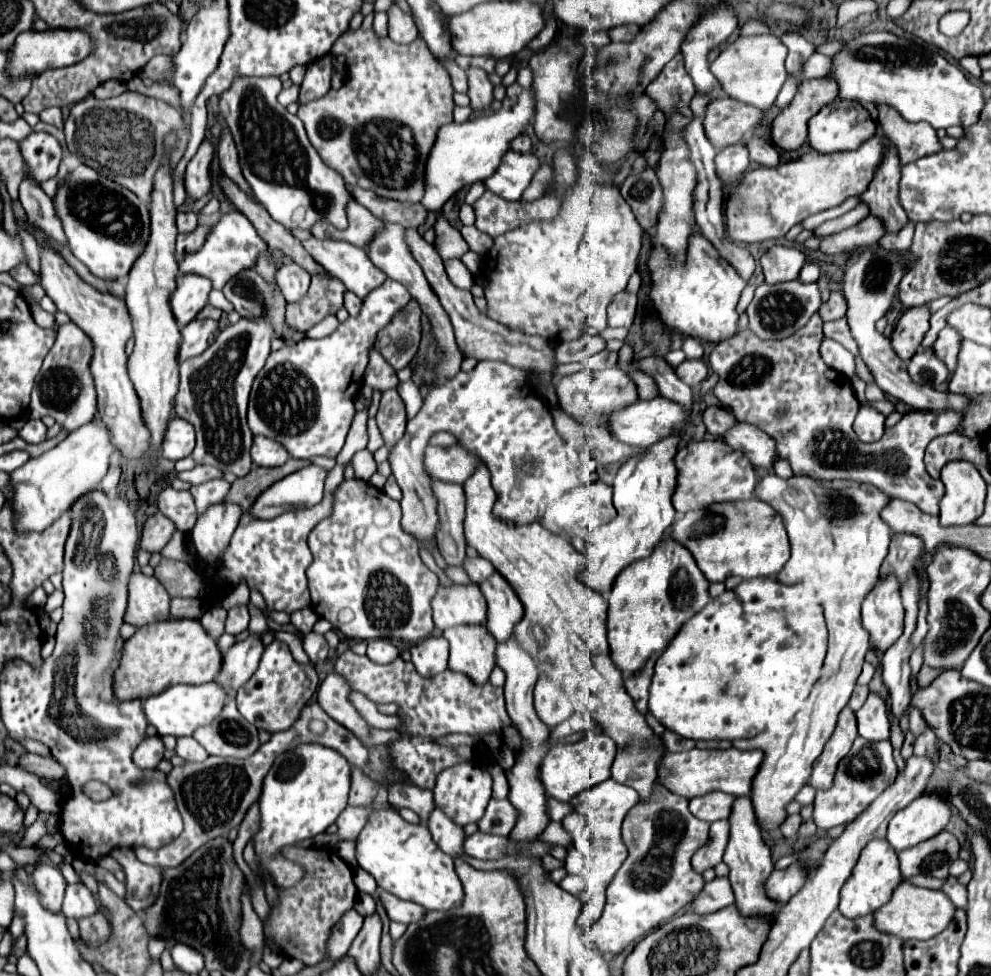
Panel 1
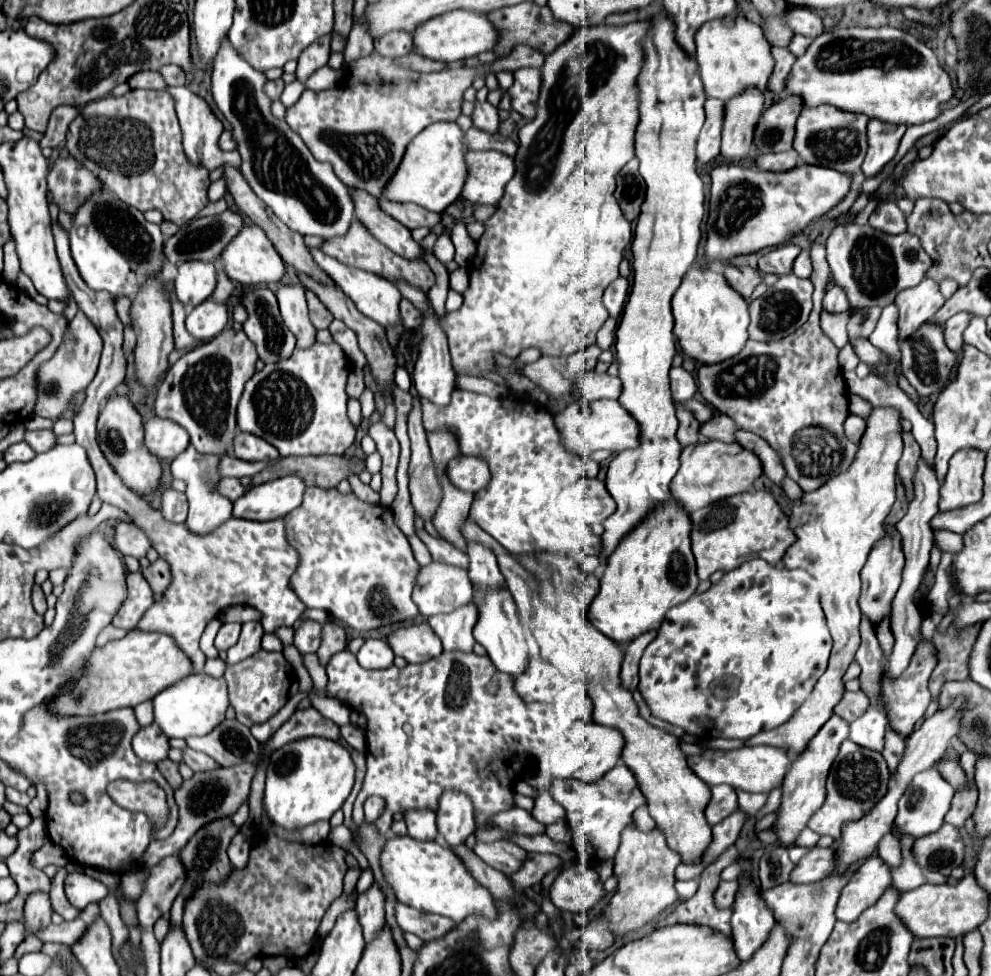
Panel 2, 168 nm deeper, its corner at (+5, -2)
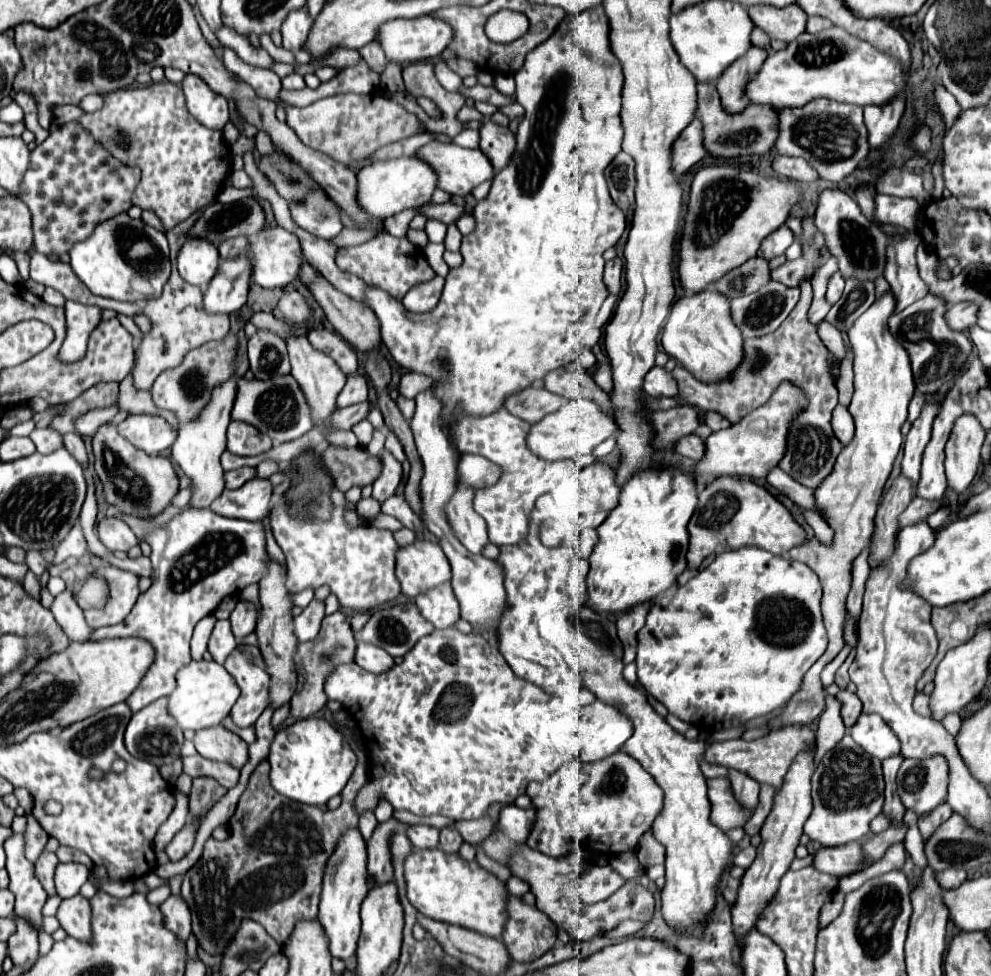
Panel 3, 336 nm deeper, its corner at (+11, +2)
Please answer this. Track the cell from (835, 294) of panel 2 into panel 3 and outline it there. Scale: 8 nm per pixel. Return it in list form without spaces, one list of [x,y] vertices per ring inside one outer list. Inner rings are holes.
[[[834,272],[828,280],[828,292],[826,292],[826,300],[830,304],[834,304],[840,296],[842,296],[842,290],[844,290],[844,278],[842,278],[842,272]]]

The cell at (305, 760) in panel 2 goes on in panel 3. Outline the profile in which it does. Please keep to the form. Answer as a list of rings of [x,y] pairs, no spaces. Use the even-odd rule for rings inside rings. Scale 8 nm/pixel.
[[[306,718],[278,730],[268,762],[272,766],[270,780],[276,792],[304,804],[324,806],[328,798],[342,792],[356,768],[356,754],[342,734],[324,718]]]

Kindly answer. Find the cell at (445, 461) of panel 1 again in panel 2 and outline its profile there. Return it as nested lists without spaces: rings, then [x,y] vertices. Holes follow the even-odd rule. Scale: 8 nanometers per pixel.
[[[458,456],[448,462],[446,476],[456,488],[474,494],[486,486],[486,482],[490,480],[490,470],[482,458]]]

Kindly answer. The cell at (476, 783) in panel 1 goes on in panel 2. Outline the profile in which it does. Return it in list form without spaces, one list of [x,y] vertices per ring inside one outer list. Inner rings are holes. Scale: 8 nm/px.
[[[446,790],[438,800],[436,816],[440,838],[444,838],[448,846],[458,846],[466,842],[466,838],[476,830],[474,804],[468,794]]]

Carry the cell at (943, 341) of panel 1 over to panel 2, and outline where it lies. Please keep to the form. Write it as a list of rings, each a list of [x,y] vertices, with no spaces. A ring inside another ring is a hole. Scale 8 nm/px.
[[[956,314],[952,316],[946,324],[944,324],[944,342],[946,346],[954,352],[960,354],[962,352],[962,332],[970,322],[970,314]]]

